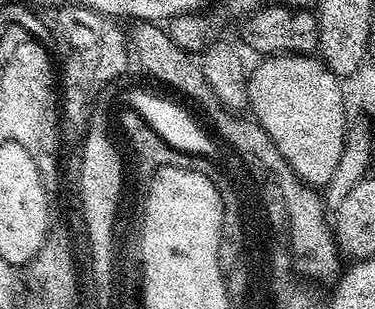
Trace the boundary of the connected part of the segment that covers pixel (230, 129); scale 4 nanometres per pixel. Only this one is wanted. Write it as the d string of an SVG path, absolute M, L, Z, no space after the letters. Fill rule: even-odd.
M137 21L132 24L133 27L127 31L127 43L131 48L132 58L137 58L137 63L153 79L158 79L161 83L166 83L173 91L178 91L181 95L186 95L189 99L194 99L197 103L202 103L207 110L217 112L213 115L213 123L217 126L216 134L233 151L242 156L254 159L257 163L269 167L273 174L273 179L277 182L275 188L276 194L281 195L286 201L287 214L291 219L295 230L294 242L298 242L297 248L292 251L292 258L295 260L295 267L298 271L309 279L318 279L325 283L336 280L342 274L343 256L337 245L337 237L333 233L333 224L331 216L325 211L325 201L322 192L316 187L310 187L308 183L303 182L301 178L291 169L291 165L279 153L275 141L267 132L257 124L257 120L252 117L246 117L241 113L234 113L224 109L218 109L219 104L211 85L205 80L205 74L201 68L200 62L190 52L179 49L175 41L171 41L168 30L161 23L147 23Z

